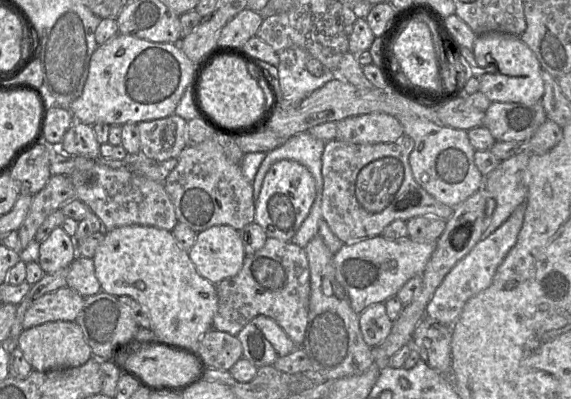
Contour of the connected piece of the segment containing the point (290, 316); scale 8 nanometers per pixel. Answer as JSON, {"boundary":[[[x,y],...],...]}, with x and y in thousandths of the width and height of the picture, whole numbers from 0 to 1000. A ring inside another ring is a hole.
{"boundary":[[[469,594],[457,624],[441,639],[431,639],[426,667],[413,689],[378,712],[378,729],[382,774],[371,805],[373,825],[415,840],[445,794],[464,789],[480,799],[520,870],[529,865],[539,812],[543,754],[543,679],[534,622],[510,604]]]}

